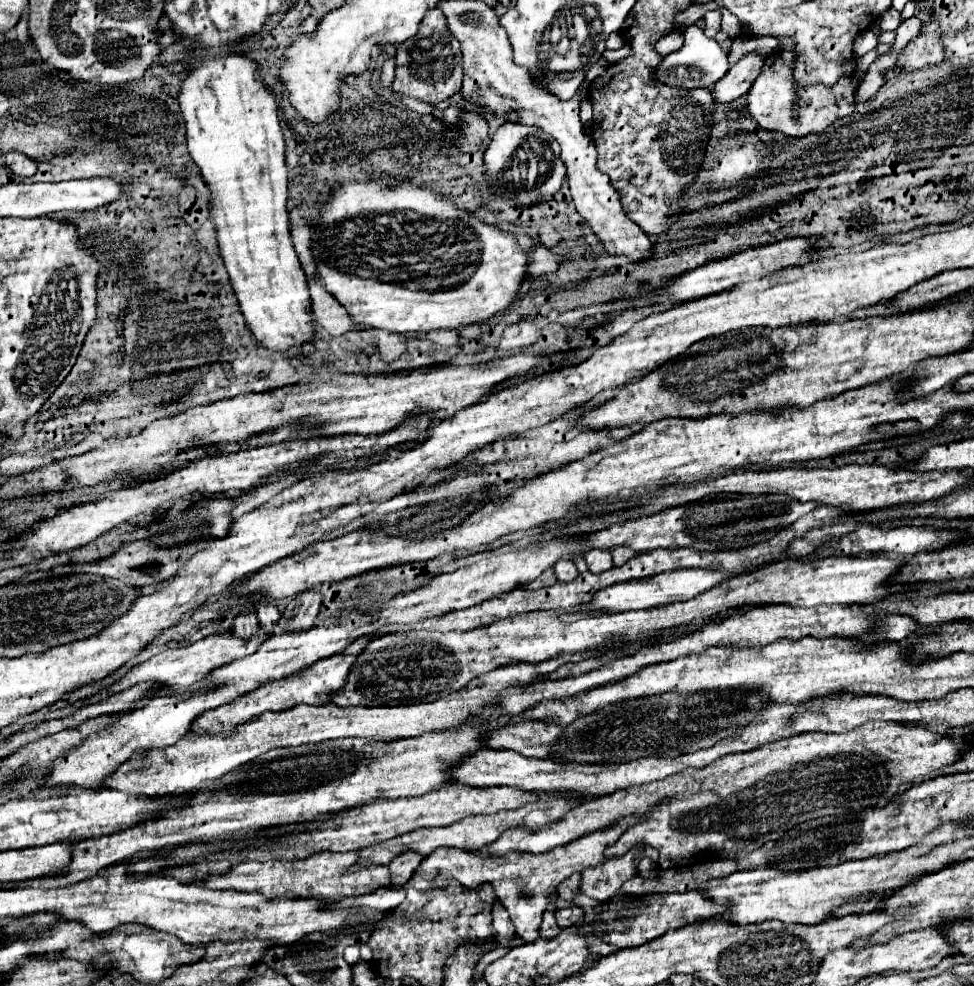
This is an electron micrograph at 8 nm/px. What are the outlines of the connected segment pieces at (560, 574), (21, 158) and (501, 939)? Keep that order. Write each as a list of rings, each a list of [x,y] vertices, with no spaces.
[[[558,559],[556,567],[554,567],[554,573],[556,573],[558,581],[570,581],[570,579],[578,577],[578,571],[576,571],[574,563],[566,561],[566,559]]]
[[[10,151],[6,155],[6,167],[18,177],[32,177],[38,171],[36,161],[30,159],[28,155],[20,153],[20,151]]]
[[[496,901],[494,909],[492,909],[492,917],[494,917],[494,931],[496,931],[496,941],[502,947],[512,947],[510,941],[516,937],[516,927],[508,915],[508,911]]]

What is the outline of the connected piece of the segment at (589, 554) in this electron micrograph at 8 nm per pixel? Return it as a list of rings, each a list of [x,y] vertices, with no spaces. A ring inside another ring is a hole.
[[[592,549],[592,551],[586,551],[584,553],[584,559],[586,559],[586,565],[592,573],[602,573],[606,569],[612,567],[612,555],[610,551],[600,551],[600,549]]]

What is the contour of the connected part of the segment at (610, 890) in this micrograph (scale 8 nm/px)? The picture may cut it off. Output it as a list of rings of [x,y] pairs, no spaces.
[[[634,847],[624,857],[608,859],[596,867],[588,867],[582,873],[582,887],[580,891],[596,901],[610,899],[622,883],[632,879],[636,875],[636,863],[634,855],[640,851],[640,847]]]

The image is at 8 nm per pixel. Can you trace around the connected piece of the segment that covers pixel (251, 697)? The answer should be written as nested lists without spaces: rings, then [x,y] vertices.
[[[370,635],[368,637],[360,637],[356,641],[352,641],[342,653],[336,653],[328,659],[320,659],[316,661],[312,667],[306,667],[290,677],[284,677],[280,681],[272,681],[272,683],[264,683],[264,687],[258,687],[256,691],[250,691],[248,695],[242,695],[240,699],[234,699],[230,703],[224,703],[216,709],[204,711],[200,713],[200,717],[192,723],[190,731],[192,733],[226,733],[232,731],[236,725],[240,723],[248,723],[248,719],[256,719],[260,717],[264,711],[286,711],[292,709],[300,703],[306,705],[326,705],[330,703],[330,691],[340,689],[346,683],[346,675],[354,663],[354,659],[366,649],[366,645],[370,643]]]

